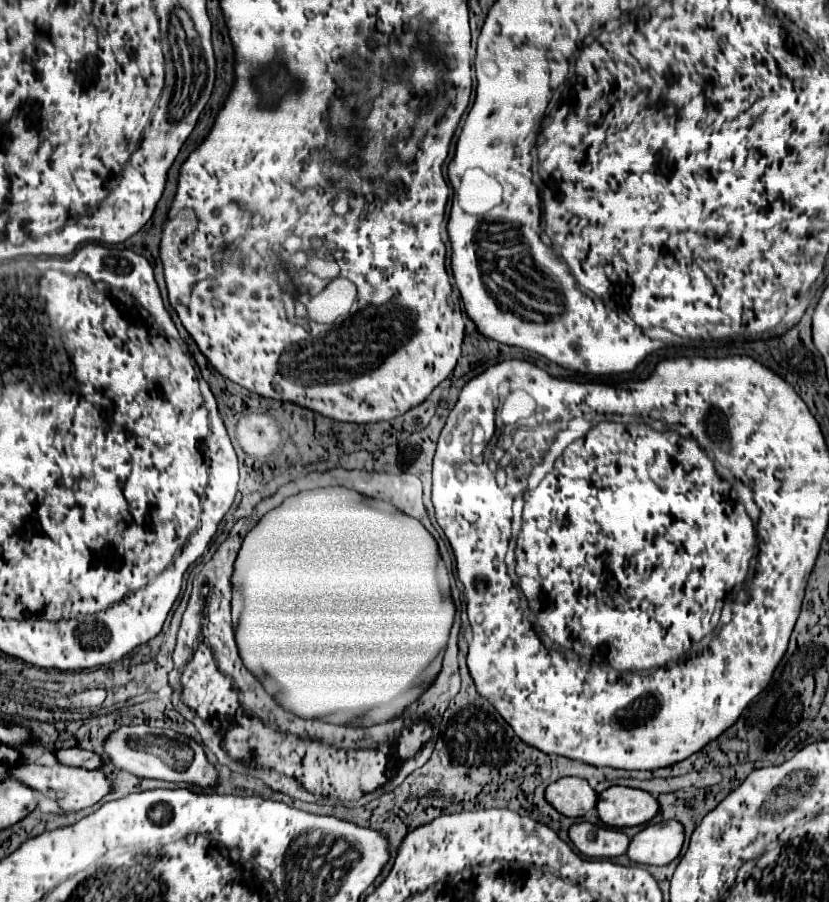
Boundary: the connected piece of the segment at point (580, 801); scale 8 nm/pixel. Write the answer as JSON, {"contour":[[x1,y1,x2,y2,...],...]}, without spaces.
{"contour":[[564,777,554,781,546,789,546,799,568,817,584,817,588,811,596,809,598,793,590,787,586,779]]}

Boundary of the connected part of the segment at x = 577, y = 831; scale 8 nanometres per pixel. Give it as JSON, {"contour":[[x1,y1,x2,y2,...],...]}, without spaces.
{"contour":[[588,821,570,825,568,835,574,847,588,857,616,857,622,855,630,843,630,837,620,829,600,827]]}

